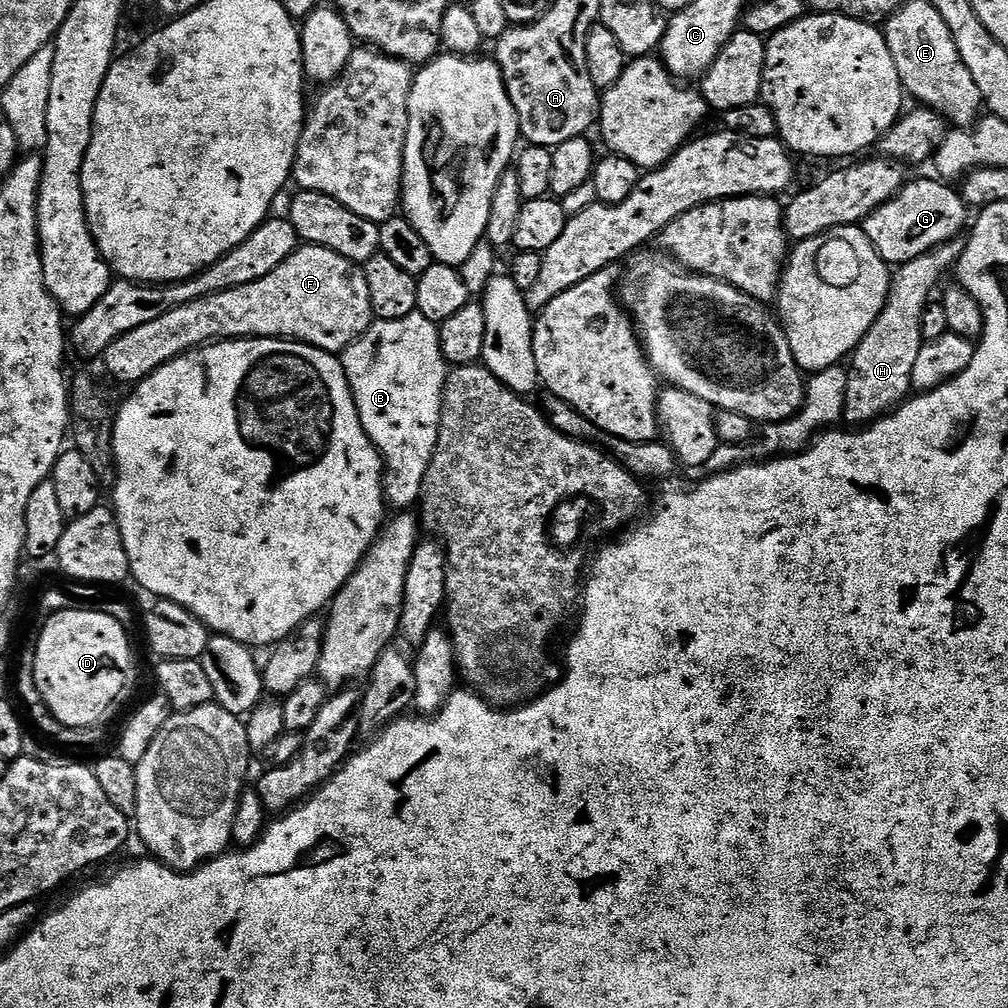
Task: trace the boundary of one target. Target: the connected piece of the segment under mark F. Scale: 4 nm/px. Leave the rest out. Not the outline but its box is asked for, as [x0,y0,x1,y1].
[102,244,373,386]

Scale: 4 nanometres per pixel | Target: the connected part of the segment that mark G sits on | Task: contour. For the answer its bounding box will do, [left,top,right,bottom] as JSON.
[862,179,970,266]

